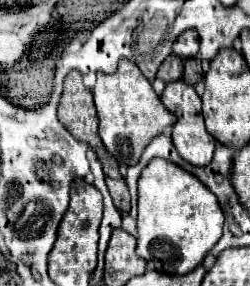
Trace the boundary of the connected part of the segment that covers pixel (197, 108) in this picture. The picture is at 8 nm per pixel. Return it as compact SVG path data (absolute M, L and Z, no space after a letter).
M180 79L180 83L168 83L164 87L164 93L162 93L162 103L166 105L168 111L172 111L176 115L176 123L172 127L172 141L174 141L174 147L178 149L178 153L188 163L198 165L198 167L204 167L206 163L210 163L214 147L216 147L216 139L204 127L202 101L200 101L198 93L194 91L194 87L188 85L188 83L184 83L182 79Z

